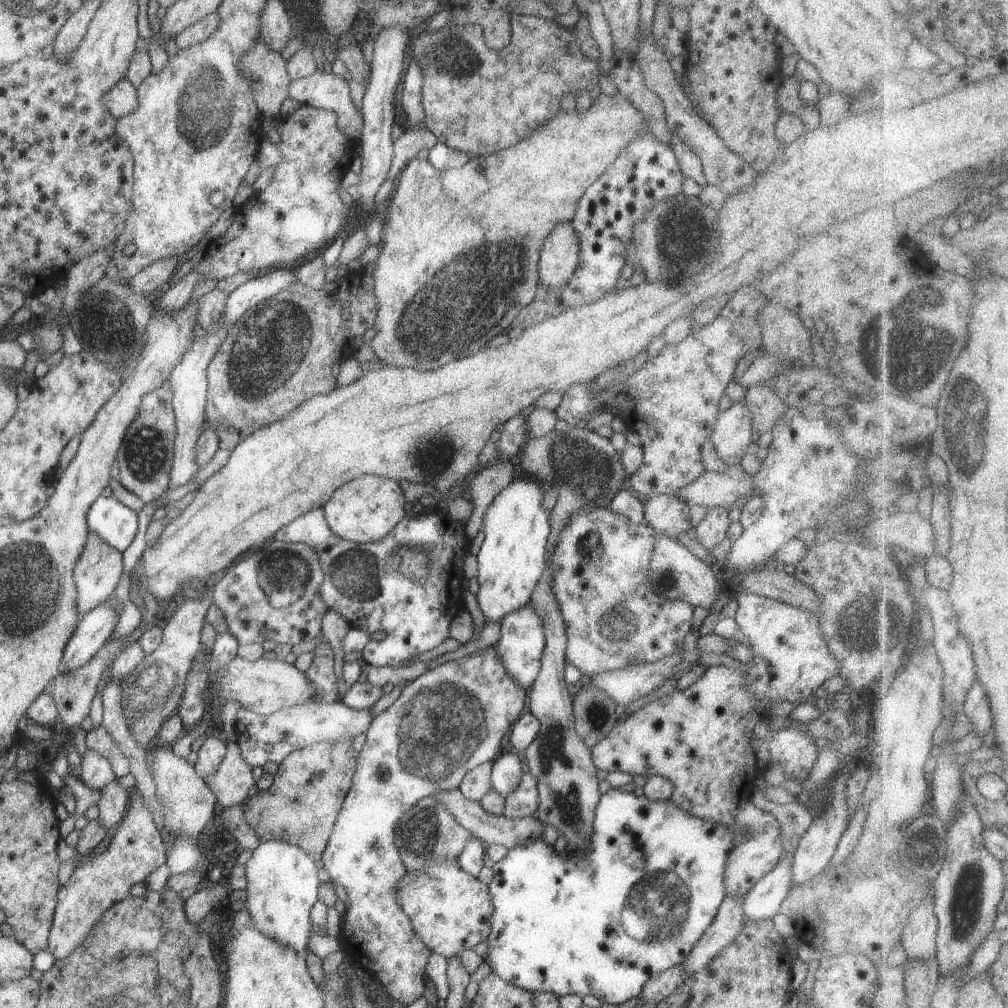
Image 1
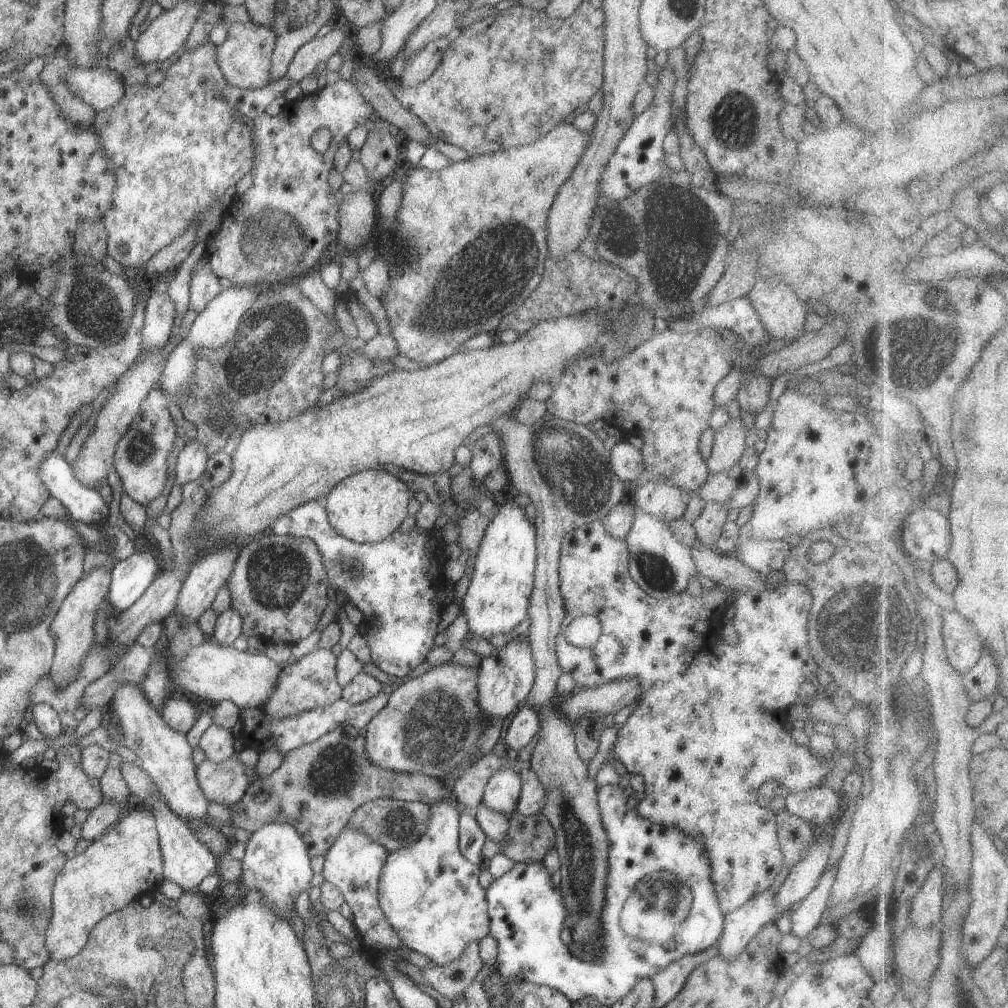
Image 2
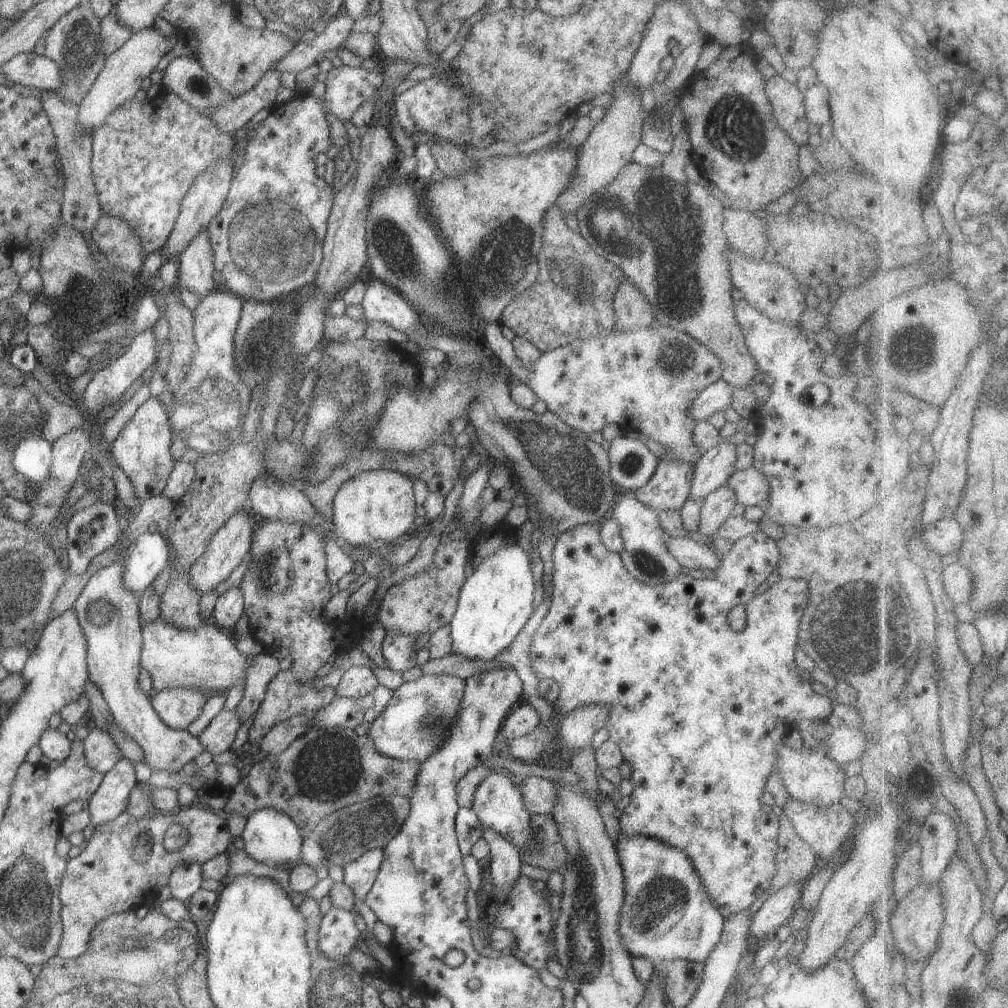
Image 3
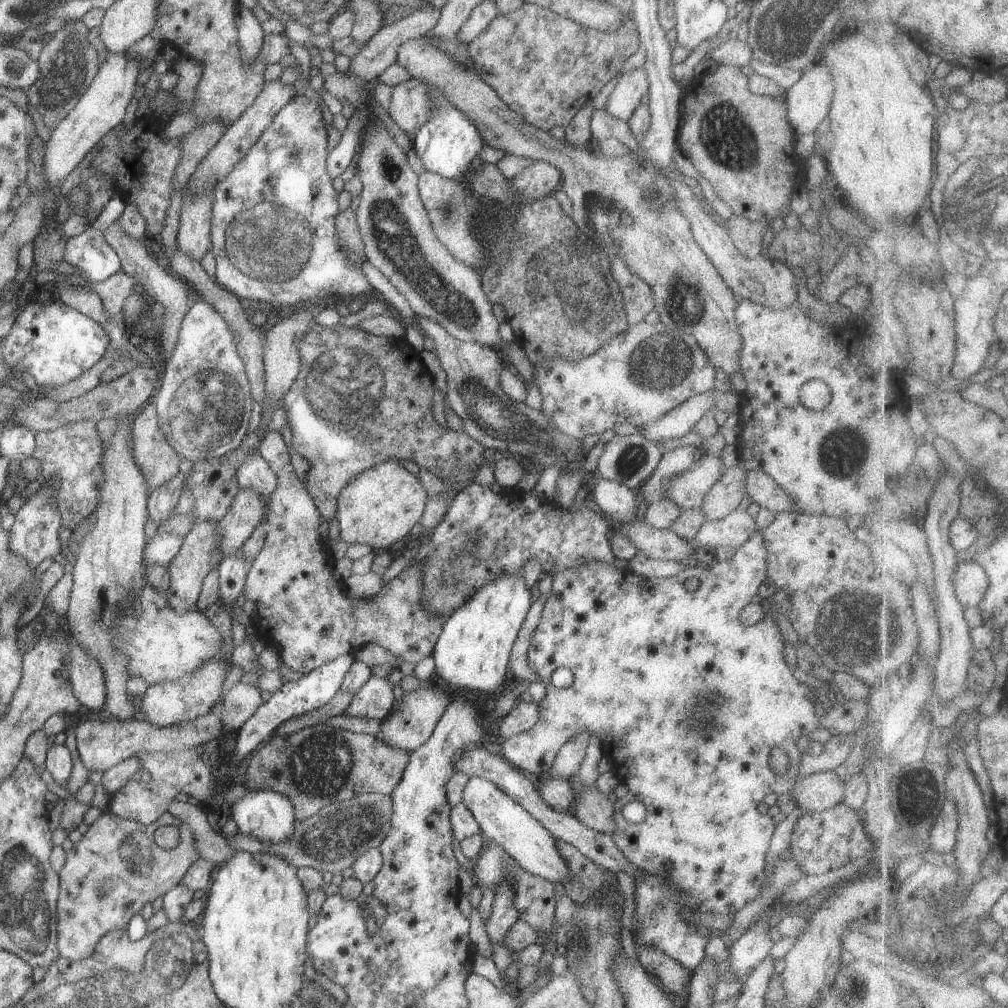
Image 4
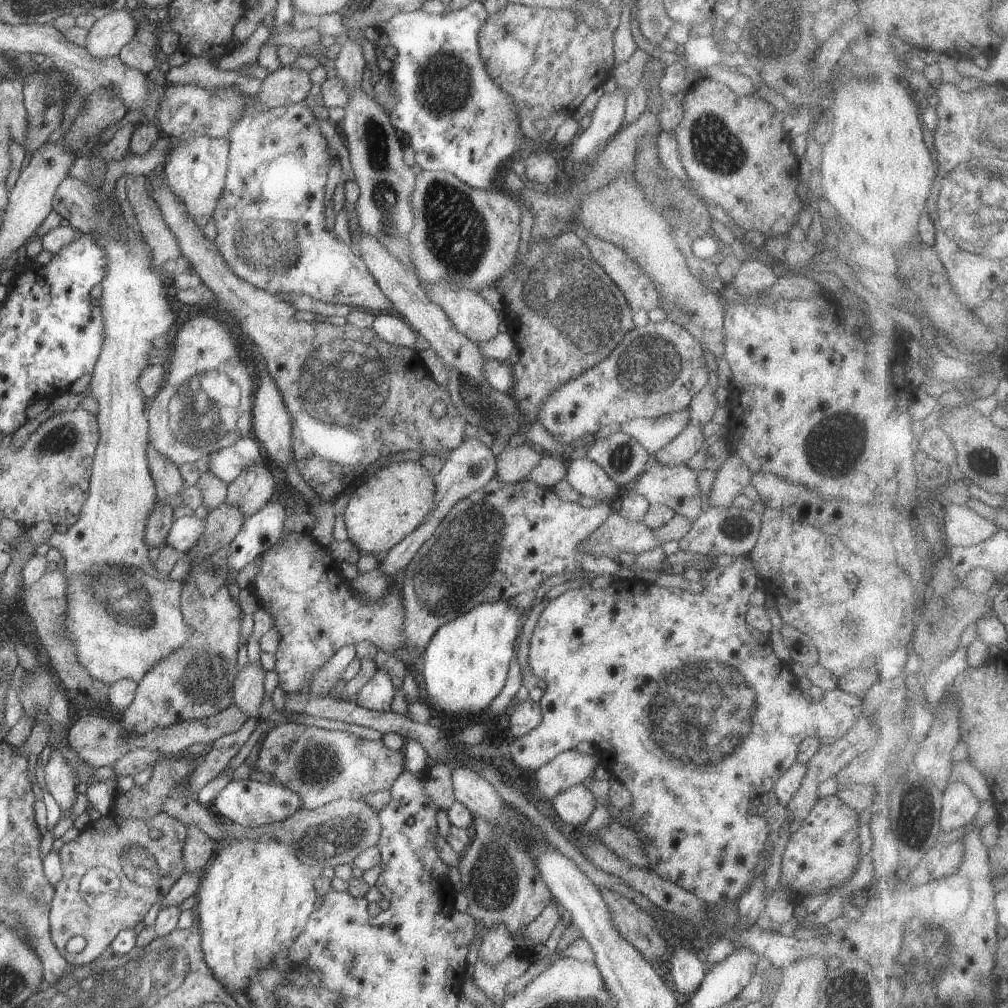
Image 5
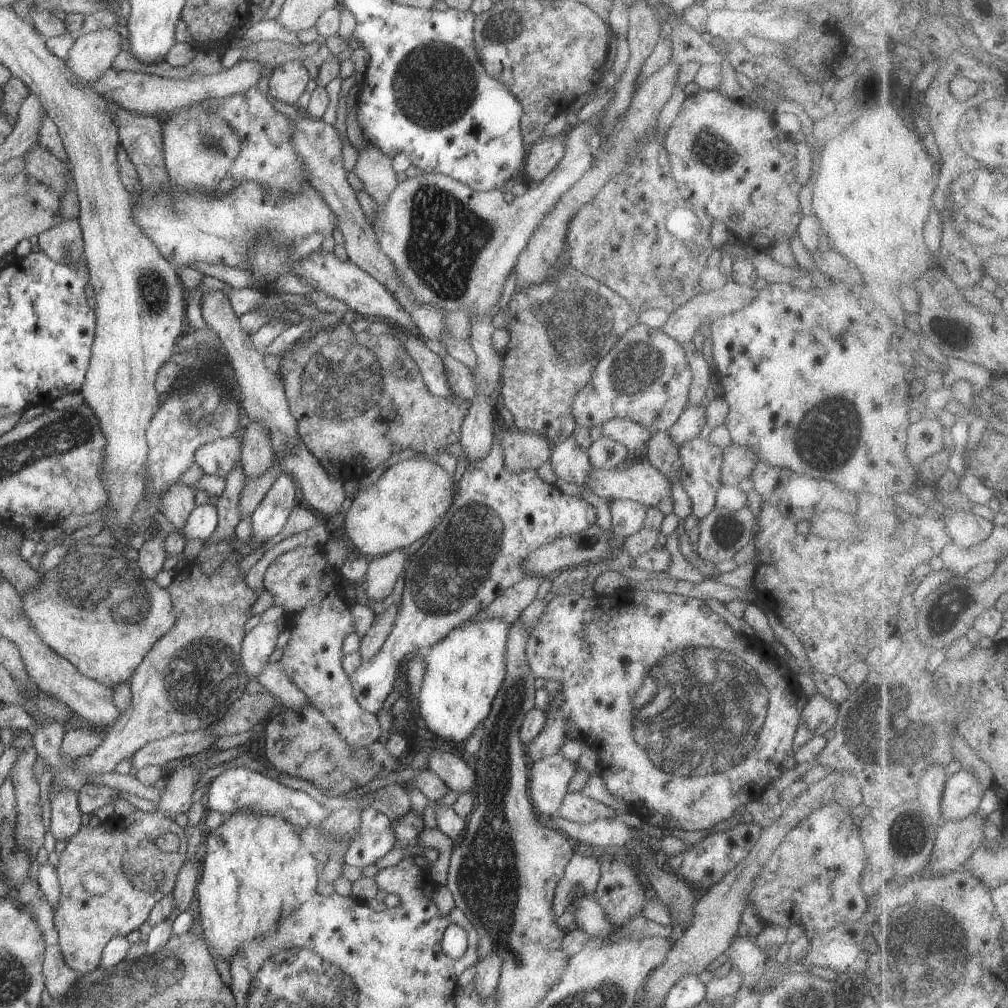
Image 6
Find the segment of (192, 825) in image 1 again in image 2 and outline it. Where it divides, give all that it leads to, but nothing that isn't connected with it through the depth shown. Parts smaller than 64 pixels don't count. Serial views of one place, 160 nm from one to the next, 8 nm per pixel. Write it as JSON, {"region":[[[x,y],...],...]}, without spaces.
{"region":[[[123,683],[114,690],[109,704],[125,732],[122,744],[135,752],[139,758],[139,766],[155,782],[169,809],[190,824],[207,818],[211,802],[200,786],[197,766],[192,763],[194,748],[186,740],[186,735],[177,733],[164,722],[160,712],[149,703],[138,685]]]}

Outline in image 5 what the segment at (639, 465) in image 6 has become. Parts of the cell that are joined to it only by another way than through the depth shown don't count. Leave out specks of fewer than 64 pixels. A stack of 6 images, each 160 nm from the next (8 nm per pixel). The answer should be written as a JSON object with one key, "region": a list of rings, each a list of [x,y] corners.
{"region":[[[652,456],[647,462],[646,470],[637,478],[634,489],[648,500],[650,504],[661,504],[669,506],[676,515],[686,516],[692,522],[695,521],[706,508],[706,498],[700,493],[698,476],[700,472],[693,470],[686,463],[681,465],[660,464]]]}

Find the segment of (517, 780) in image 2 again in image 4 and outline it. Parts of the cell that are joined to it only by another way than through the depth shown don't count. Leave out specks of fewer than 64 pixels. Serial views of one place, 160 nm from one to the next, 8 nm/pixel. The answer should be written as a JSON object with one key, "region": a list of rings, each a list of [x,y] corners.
{"region":[[[470,777],[463,790],[463,803],[478,821],[486,842],[500,845],[524,870],[562,884],[571,877],[555,846],[555,838],[521,804],[514,802],[493,782],[482,777]]]}

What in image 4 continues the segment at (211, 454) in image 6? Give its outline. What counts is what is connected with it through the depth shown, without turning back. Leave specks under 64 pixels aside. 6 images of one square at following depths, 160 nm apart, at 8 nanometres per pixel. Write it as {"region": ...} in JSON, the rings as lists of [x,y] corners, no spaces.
{"region":[[[255,455],[239,466],[237,483],[242,489],[251,489],[267,500],[278,486],[278,477],[260,455]]]}

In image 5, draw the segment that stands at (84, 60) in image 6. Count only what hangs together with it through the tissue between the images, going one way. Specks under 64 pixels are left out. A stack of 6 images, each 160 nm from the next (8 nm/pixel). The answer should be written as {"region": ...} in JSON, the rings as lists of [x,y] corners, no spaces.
{"region":[[[125,8],[105,14],[95,20],[88,31],[88,52],[98,58],[110,58],[127,46],[137,31],[137,22]]]}

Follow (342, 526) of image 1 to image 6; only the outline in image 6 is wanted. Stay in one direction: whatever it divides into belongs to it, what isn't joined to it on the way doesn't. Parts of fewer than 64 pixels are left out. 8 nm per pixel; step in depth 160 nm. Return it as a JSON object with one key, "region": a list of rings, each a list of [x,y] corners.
{"region":[[[406,459],[389,467],[377,482],[358,491],[345,512],[344,530],[354,548],[367,558],[406,549],[430,532],[451,507],[454,479],[436,462]]]}

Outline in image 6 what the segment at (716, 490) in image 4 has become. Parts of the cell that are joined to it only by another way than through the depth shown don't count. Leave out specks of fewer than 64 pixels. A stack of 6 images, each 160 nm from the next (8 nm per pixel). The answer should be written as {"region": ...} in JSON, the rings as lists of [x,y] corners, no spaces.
{"region":[[[733,443],[723,449],[723,454],[721,481],[723,484],[739,487],[745,478],[751,477],[758,458],[752,452],[752,448],[738,446]]]}

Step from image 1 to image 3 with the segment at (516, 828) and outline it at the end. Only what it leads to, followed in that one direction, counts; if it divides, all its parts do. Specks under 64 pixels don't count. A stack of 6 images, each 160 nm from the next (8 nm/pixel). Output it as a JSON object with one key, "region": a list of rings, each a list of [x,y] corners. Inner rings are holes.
{"region":[[[310,727],[284,752],[266,755],[262,762],[252,766],[248,776],[240,779],[232,789],[223,810],[247,819],[264,807],[276,809],[296,823],[305,839],[326,815],[342,807],[378,795],[410,798],[419,770],[418,761],[401,761],[376,752],[367,734],[359,736],[354,729],[342,727]],[[532,815],[531,825],[532,836],[520,850],[522,863],[563,874],[567,852],[552,815]]]}

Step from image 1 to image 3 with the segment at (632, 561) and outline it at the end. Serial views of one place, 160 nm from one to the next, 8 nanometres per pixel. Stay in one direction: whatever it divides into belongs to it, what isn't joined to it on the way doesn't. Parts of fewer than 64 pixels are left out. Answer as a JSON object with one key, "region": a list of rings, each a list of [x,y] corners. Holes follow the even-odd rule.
{"region":[[[586,523],[562,534],[555,540],[552,551],[553,571],[551,578],[551,604],[546,616],[536,629],[533,643],[530,649],[531,665],[533,671],[540,679],[552,678],[558,682],[561,690],[558,699],[552,704],[554,710],[546,722],[542,722],[532,732],[522,738],[508,742],[504,753],[527,763],[544,763],[558,747],[556,730],[561,718],[574,709],[588,705],[604,705],[609,710],[609,719],[606,728],[609,730],[609,738],[612,739],[621,750],[623,760],[628,762],[632,775],[633,791],[631,802],[623,809],[623,815],[618,818],[621,833],[626,836],[646,835],[651,836],[667,845],[683,850],[693,862],[695,871],[707,890],[708,896],[719,908],[727,919],[744,909],[754,909],[757,898],[763,895],[771,886],[773,876],[776,876],[776,853],[778,850],[779,821],[774,814],[762,806],[760,796],[764,794],[764,786],[769,774],[778,770],[783,784],[791,797],[807,803],[819,805],[835,805],[840,802],[843,795],[861,784],[861,777],[850,768],[844,767],[827,754],[825,741],[821,741],[811,749],[802,746],[799,749],[787,747],[782,738],[794,727],[797,720],[822,719],[827,720],[835,710],[835,702],[827,696],[819,695],[812,689],[812,680],[806,680],[802,671],[794,660],[796,648],[800,647],[799,635],[801,617],[805,613],[809,603],[809,584],[806,579],[789,579],[782,577],[774,583],[766,592],[756,595],[756,588],[764,584],[780,560],[780,551],[777,541],[768,537],[759,528],[752,534],[743,536],[737,540],[729,552],[721,555],[721,565],[716,572],[707,574],[705,578],[694,578],[688,575],[678,575],[661,587],[644,584],[637,581],[624,566],[620,553],[612,552],[601,539],[599,530],[601,523]],[[736,605],[745,605],[747,619],[744,629],[740,632],[732,630],[728,624],[727,616]]]}

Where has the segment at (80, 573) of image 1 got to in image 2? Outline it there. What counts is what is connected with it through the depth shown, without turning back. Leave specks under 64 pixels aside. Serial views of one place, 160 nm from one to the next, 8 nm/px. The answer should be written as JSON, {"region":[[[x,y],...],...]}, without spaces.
{"region":[[[104,565],[92,568],[87,575],[83,574],[83,577],[72,587],[72,592],[69,592],[67,598],[64,599],[63,606],[56,615],[53,635],[57,644],[53,666],[49,674],[59,685],[67,685],[75,679],[82,659],[95,643],[93,626],[101,604],[105,602],[111,587],[111,570],[112,568]]]}

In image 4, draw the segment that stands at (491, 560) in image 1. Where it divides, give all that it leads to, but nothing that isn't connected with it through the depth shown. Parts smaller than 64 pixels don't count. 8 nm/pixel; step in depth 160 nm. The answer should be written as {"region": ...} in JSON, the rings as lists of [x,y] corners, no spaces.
{"region":[[[501,572],[464,601],[444,623],[432,656],[442,684],[474,694],[491,694],[506,680],[511,650],[532,606],[523,573]]]}

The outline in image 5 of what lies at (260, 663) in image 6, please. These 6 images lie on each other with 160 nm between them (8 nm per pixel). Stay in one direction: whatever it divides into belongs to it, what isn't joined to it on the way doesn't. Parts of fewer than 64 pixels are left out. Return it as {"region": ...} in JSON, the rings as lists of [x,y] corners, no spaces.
{"region":[[[249,664],[236,675],[236,680],[233,680],[231,702],[248,718],[260,718],[265,672],[262,666],[256,668]]]}

